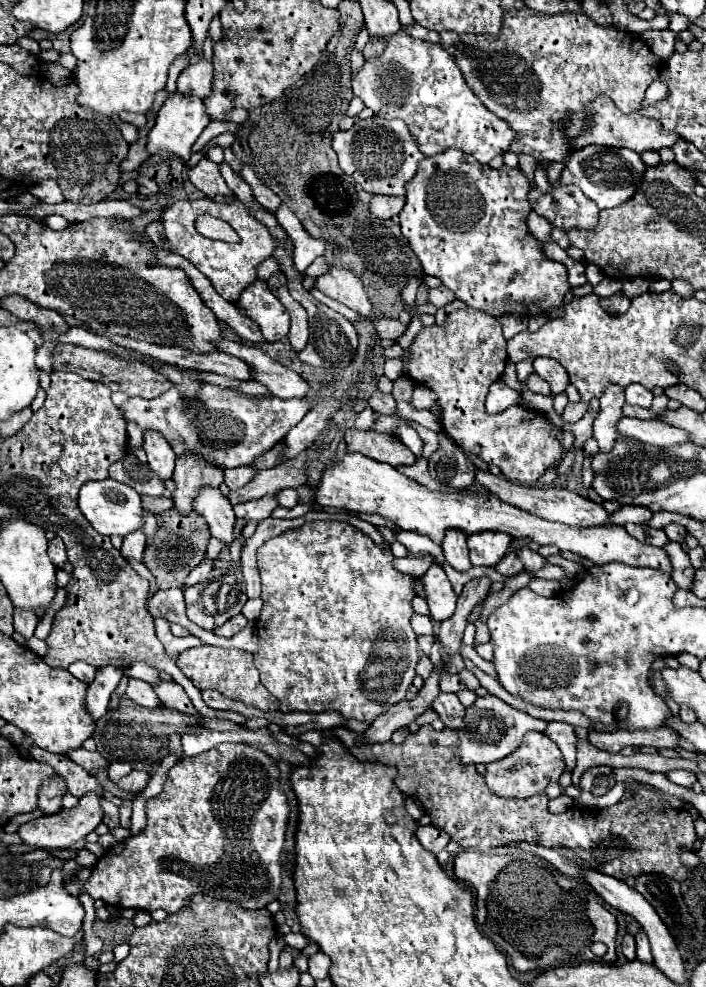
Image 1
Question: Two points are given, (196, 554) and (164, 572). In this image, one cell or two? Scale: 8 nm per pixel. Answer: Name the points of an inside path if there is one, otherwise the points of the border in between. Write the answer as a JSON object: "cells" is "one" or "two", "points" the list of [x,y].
{"cells":"one","points":[[164,571]]}

